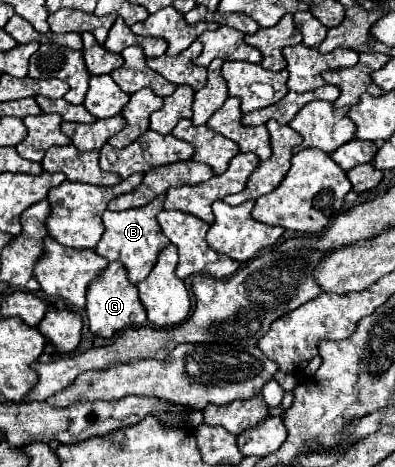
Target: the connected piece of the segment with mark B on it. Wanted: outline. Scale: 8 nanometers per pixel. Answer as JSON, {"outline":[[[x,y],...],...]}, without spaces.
{"outline":[[[162,194],[162,196],[154,198],[154,202],[142,206],[142,208],[134,208],[134,210],[124,210],[124,212],[106,210],[104,216],[102,216],[106,232],[104,232],[102,240],[96,246],[96,252],[100,256],[104,256],[108,262],[112,262],[112,260],[122,262],[124,268],[126,268],[128,280],[132,284],[142,282],[150,274],[152,266],[156,264],[156,258],[158,258],[160,250],[170,244],[170,240],[162,234],[162,228],[160,228],[158,220],[156,220],[156,214],[162,210],[164,198],[166,196]]]}

